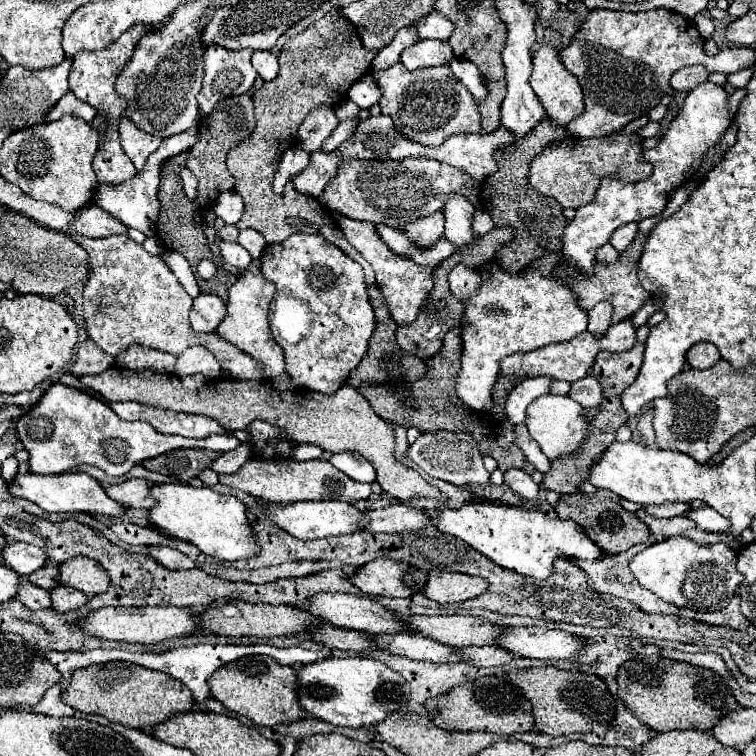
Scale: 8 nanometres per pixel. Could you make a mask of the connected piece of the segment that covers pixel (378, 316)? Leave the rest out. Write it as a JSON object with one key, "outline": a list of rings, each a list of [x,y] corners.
{"outline":[[[367,285],[367,291],[369,291],[369,301],[371,301],[371,305],[373,305],[373,309],[375,309],[375,321],[377,321],[377,325],[375,325],[375,331],[373,331],[373,335],[371,335],[371,339],[369,339],[369,349],[367,349],[365,357],[363,357],[361,363],[349,373],[347,383],[349,383],[351,387],[359,389],[363,383],[367,383],[367,385],[377,385],[381,383],[394,385],[399,380],[417,381],[417,379],[421,379],[421,377],[425,375],[425,369],[427,369],[425,361],[421,361],[419,357],[409,355],[409,353],[405,353],[405,351],[401,351],[401,349],[397,347],[397,341],[395,341],[397,323],[391,319],[391,313],[389,313],[389,309],[387,309],[387,303],[385,303],[385,299],[383,299],[379,287],[377,287],[377,285]]]}

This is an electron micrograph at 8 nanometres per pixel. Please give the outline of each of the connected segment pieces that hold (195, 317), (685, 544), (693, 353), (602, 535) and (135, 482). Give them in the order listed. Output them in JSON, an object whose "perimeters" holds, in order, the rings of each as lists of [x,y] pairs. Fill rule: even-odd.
{"perimeters":[[[[201,293],[193,301],[189,321],[191,321],[193,331],[197,331],[197,333],[213,333],[217,329],[217,325],[221,323],[221,319],[225,317],[225,313],[227,313],[225,303],[217,295],[203,295]]],[[[669,537],[637,553],[631,559],[629,569],[645,589],[653,591],[663,601],[693,611],[703,611],[703,605],[715,605],[717,609],[725,607],[733,599],[735,589],[741,583],[741,573],[737,571],[736,563],[736,552],[727,549],[725,543],[699,545],[689,537]],[[725,563],[735,567],[725,567]]],[[[697,343],[685,353],[685,359],[695,369],[709,369],[711,365],[719,363],[721,357],[713,343]]],[[[597,489],[595,493],[577,493],[577,495],[561,495],[555,505],[559,519],[571,519],[583,527],[587,537],[601,547],[605,553],[621,553],[637,543],[645,543],[649,539],[649,527],[637,519],[633,513],[625,511],[619,503],[619,497],[611,491]]],[[[129,479],[119,485],[109,485],[105,487],[105,493],[125,507],[153,507],[153,497],[149,497],[149,483],[145,479]]]]}

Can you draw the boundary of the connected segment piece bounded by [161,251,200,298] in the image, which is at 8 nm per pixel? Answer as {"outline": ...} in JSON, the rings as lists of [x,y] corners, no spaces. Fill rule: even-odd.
{"outline":[[[163,251],[161,253],[161,259],[167,263],[167,267],[173,271],[173,275],[179,279],[179,283],[185,287],[185,291],[191,295],[192,298],[196,298],[200,294],[200,290],[193,273],[193,269],[187,259],[177,253],[177,251]]]}

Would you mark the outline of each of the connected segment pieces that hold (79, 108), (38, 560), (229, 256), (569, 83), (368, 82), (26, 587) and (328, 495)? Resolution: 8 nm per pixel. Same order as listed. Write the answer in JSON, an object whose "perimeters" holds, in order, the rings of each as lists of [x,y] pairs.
{"perimeters":[[[[67,93],[61,101],[57,101],[57,105],[49,111],[47,115],[47,121],[57,121],[61,119],[63,115],[73,115],[73,117],[79,117],[87,123],[93,121],[93,117],[97,115],[97,109],[85,101],[79,101],[73,93]]],[[[7,543],[3,549],[3,561],[7,567],[17,571],[23,577],[29,577],[37,569],[45,567],[49,557],[43,549],[29,543]]],[[[219,241],[219,249],[221,249],[221,257],[223,257],[223,259],[225,259],[229,265],[237,267],[239,271],[247,269],[247,265],[249,265],[251,257],[249,257],[247,249],[243,249],[239,243],[227,243],[227,241]]],[[[543,45],[535,55],[533,55],[533,73],[531,73],[531,87],[537,95],[537,99],[541,101],[547,119],[553,125],[565,127],[569,121],[573,121],[575,117],[579,117],[585,111],[583,105],[583,93],[581,93],[581,85],[579,81],[567,71],[563,69],[561,61],[559,61],[559,51],[553,47]]],[[[367,73],[365,77],[361,77],[359,81],[355,81],[349,89],[349,99],[353,103],[357,103],[361,109],[369,109],[371,105],[377,105],[379,99],[381,99],[381,89],[379,85],[375,83],[373,75]]],[[[21,581],[21,593],[17,595],[17,599],[29,609],[49,609],[51,607],[49,591],[33,585],[31,581]]],[[[249,459],[237,473],[219,475],[219,483],[249,493],[257,499],[277,501],[277,503],[297,503],[297,501],[345,501],[357,503],[371,495],[369,483],[359,483],[335,469],[329,461],[257,461]]]]}

